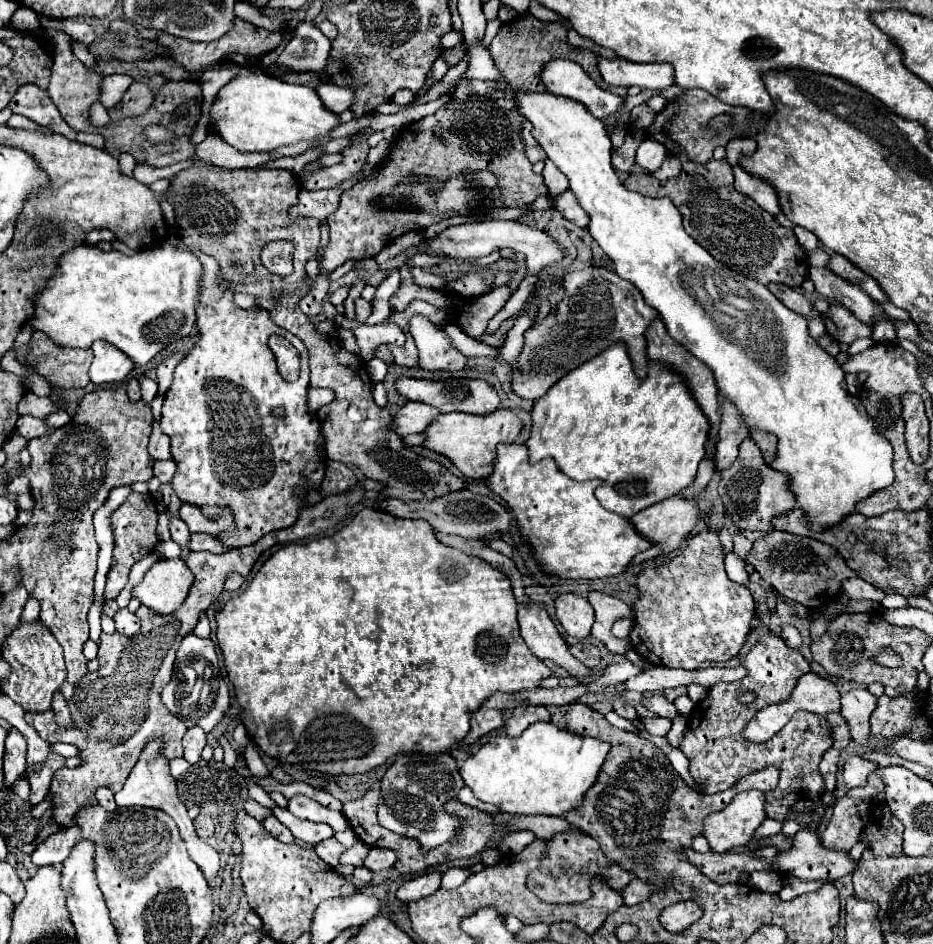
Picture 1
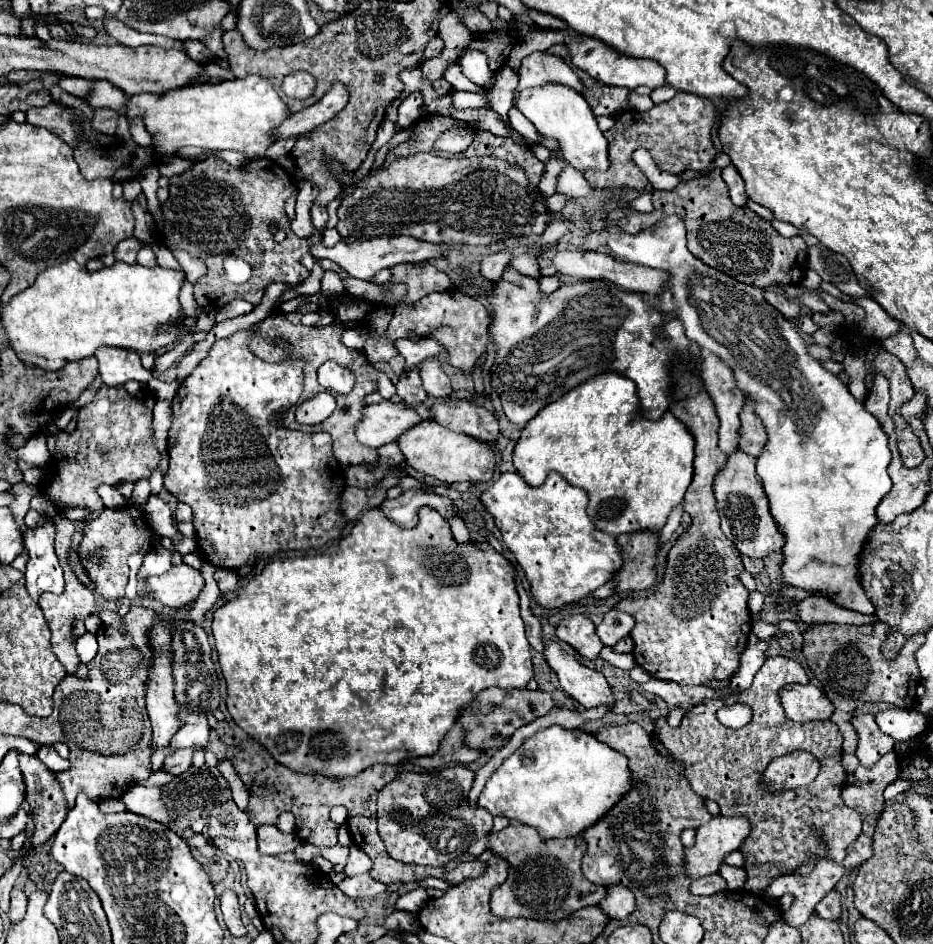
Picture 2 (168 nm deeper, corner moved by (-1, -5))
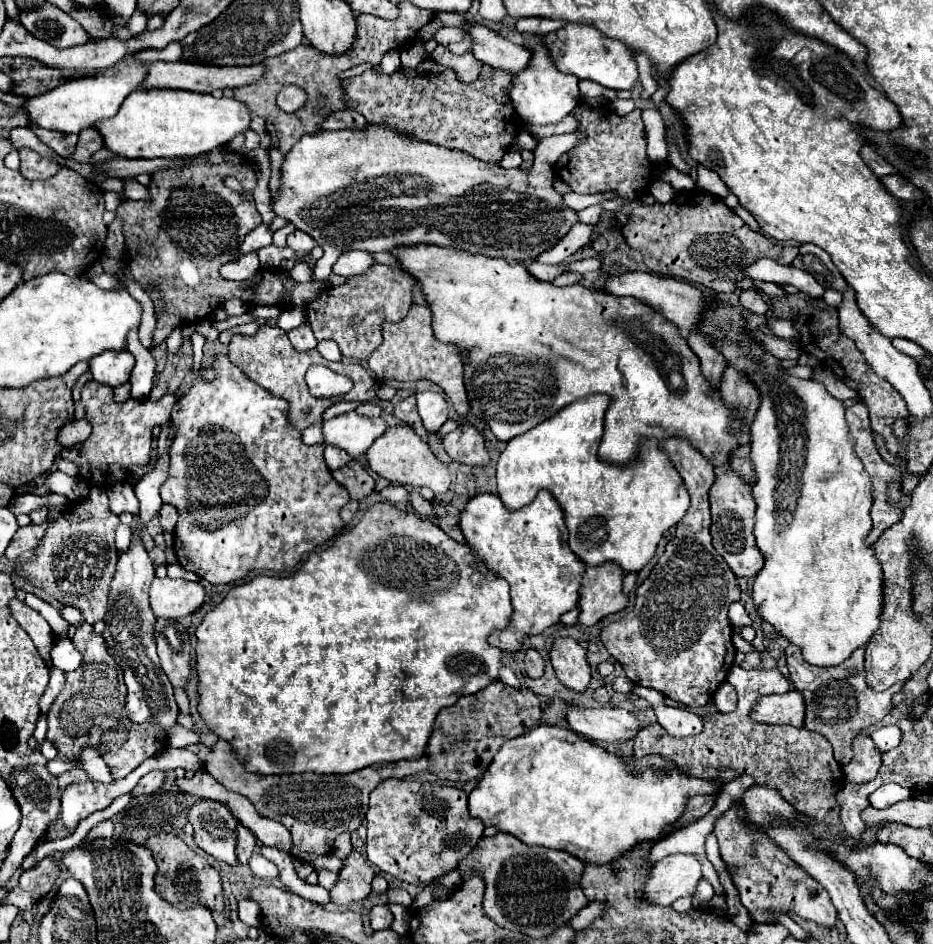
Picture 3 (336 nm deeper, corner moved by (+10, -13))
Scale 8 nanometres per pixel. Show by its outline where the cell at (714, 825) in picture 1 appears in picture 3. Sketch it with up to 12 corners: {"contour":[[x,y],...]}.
{"contour":[[695,856],[657,862],[643,886],[645,900],[671,906],[693,896],[701,880]]}

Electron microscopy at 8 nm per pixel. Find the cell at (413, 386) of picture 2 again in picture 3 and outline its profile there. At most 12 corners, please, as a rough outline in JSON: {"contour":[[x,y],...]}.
{"contour":[[415,396],[399,400],[393,414],[429,442],[417,414]]}

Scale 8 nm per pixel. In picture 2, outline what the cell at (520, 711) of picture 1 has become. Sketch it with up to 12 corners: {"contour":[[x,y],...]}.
{"contour":[[482,690],[460,714],[472,748],[500,748],[554,702],[542,690]]}

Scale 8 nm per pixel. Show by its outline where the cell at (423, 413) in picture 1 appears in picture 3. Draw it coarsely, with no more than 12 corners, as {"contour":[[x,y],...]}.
{"contour":[[347,412],[323,422],[323,440],[363,456],[385,432],[379,418]]}

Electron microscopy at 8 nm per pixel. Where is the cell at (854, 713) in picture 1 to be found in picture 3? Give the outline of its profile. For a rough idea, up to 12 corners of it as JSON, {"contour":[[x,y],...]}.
{"contour":[[869,734],[855,738],[853,760],[843,768],[853,784],[877,776],[881,752]]}

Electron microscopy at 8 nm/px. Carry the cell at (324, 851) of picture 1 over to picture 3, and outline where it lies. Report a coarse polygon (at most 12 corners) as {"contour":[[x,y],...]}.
{"contour":[[219,740],[205,770],[293,836],[305,862],[355,832],[369,794],[413,762],[345,774],[247,772]]}

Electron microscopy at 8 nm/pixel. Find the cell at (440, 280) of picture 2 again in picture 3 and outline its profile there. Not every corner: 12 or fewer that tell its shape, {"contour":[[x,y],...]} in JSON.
{"contour":[[391,266],[327,288],[307,304],[317,340],[365,360],[381,324],[411,308],[415,284]]}

